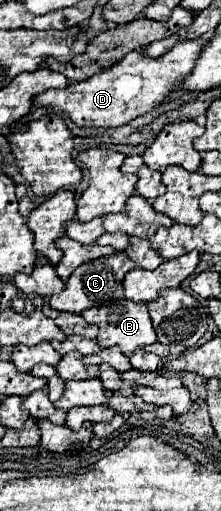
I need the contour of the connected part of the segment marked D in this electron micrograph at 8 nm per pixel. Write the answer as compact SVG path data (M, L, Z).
M200 39L182 41L182 43L176 43L166 55L162 55L158 59L150 59L138 51L132 51L122 61L118 61L106 69L100 69L90 79L70 83L70 87L66 87L66 89L50 89L42 95L36 95L34 105L60 109L80 127L124 125L124 123L132 121L134 117L144 115L152 107L166 101L166 97L174 91L174 83L184 79L192 71L194 63L202 51L202 45L204 45L204 41L200 41Z

